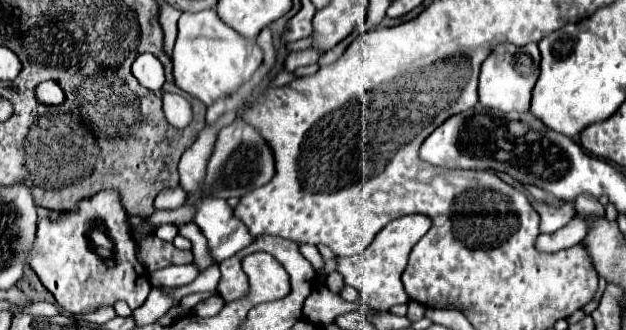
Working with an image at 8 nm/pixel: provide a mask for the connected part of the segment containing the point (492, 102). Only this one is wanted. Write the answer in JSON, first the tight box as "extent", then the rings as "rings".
{"extent":[478,44,540,112],"rings":[[[500,44],[492,50],[492,54],[482,62],[480,70],[480,86],[478,96],[480,104],[486,108],[496,108],[502,112],[526,112],[530,106],[530,92],[540,74],[540,52],[536,44],[526,44],[522,48],[508,50],[508,44]]]}

